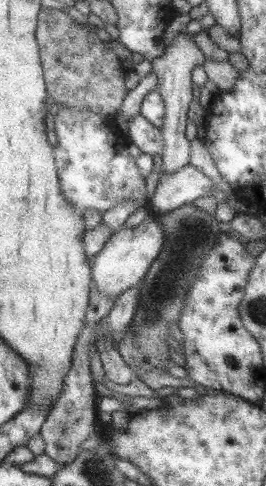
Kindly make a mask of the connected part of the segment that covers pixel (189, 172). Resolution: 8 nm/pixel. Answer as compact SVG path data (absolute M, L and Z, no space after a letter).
M185 165L174 173L163 173L156 191L147 205L152 212L170 211L193 202L198 197L212 195L213 181L193 165Z

